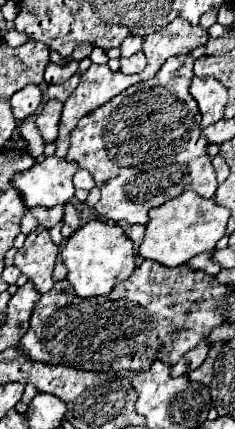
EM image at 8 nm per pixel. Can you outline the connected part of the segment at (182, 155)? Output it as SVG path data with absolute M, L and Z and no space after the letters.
M192 55L170 57L156 73L156 77L128 87L126 91L104 103L104 107L98 107L96 111L80 119L80 123L72 131L66 159L76 161L82 169L92 173L96 187L100 187L102 191L100 201L94 205L100 217L146 225L150 209L164 205L184 191L196 191L202 197L214 197L218 189L216 171L208 155L208 139L204 139L200 129L198 105L188 91L194 77L192 63Z

